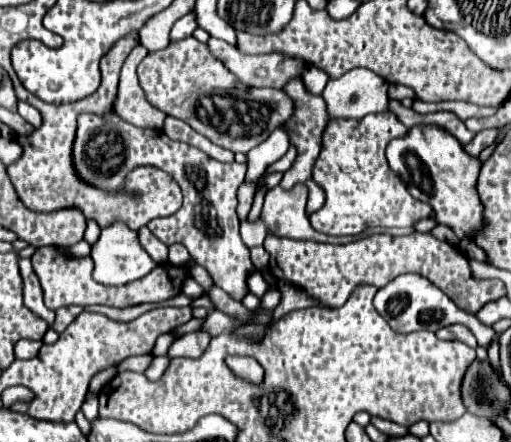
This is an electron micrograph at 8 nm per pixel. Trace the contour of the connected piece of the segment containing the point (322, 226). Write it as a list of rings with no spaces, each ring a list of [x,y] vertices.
[[[391,112],[369,114],[361,120],[329,122],[323,132],[323,146],[313,168],[313,178],[325,190],[327,204],[309,216],[309,222],[319,232],[331,236],[359,234],[369,226],[413,226],[433,214],[429,204],[415,200],[405,184],[389,170],[385,148],[393,138],[407,136],[409,128]]]

